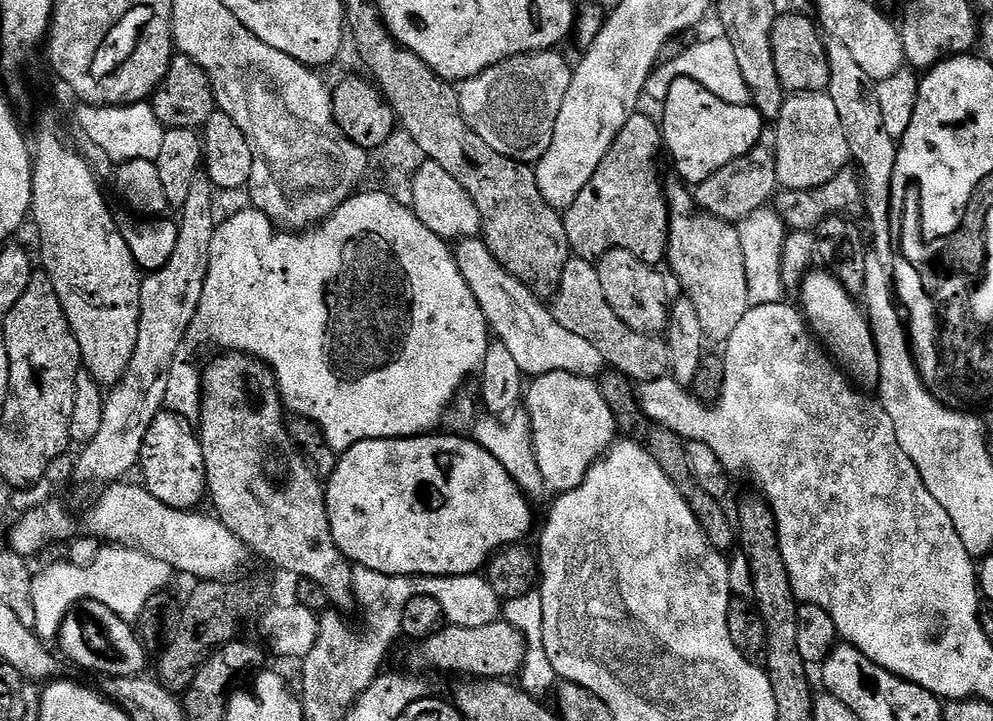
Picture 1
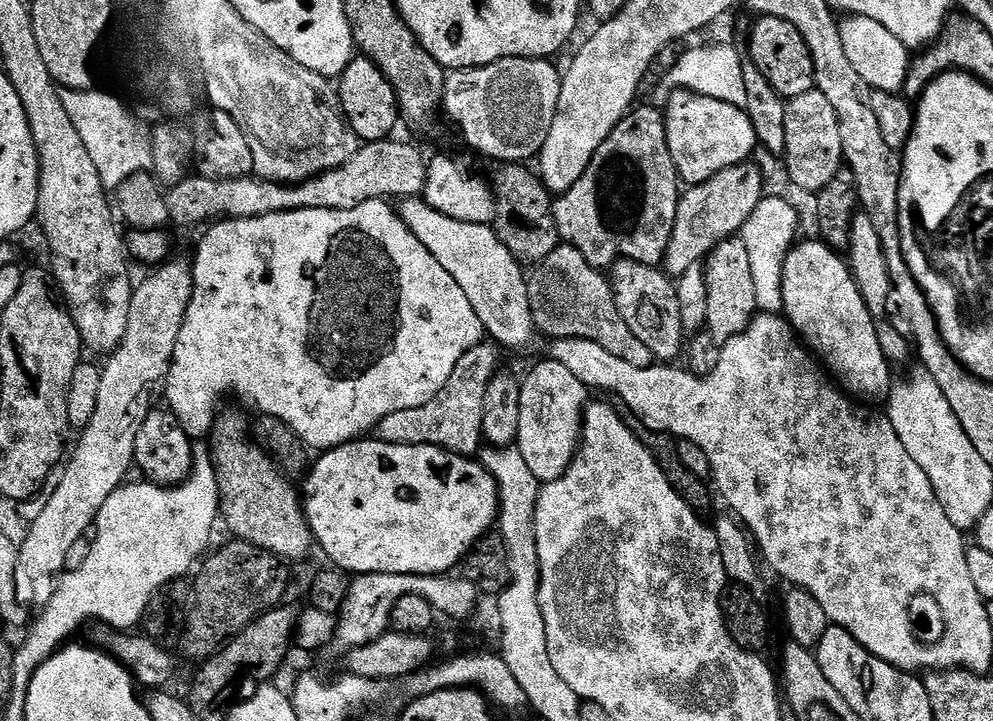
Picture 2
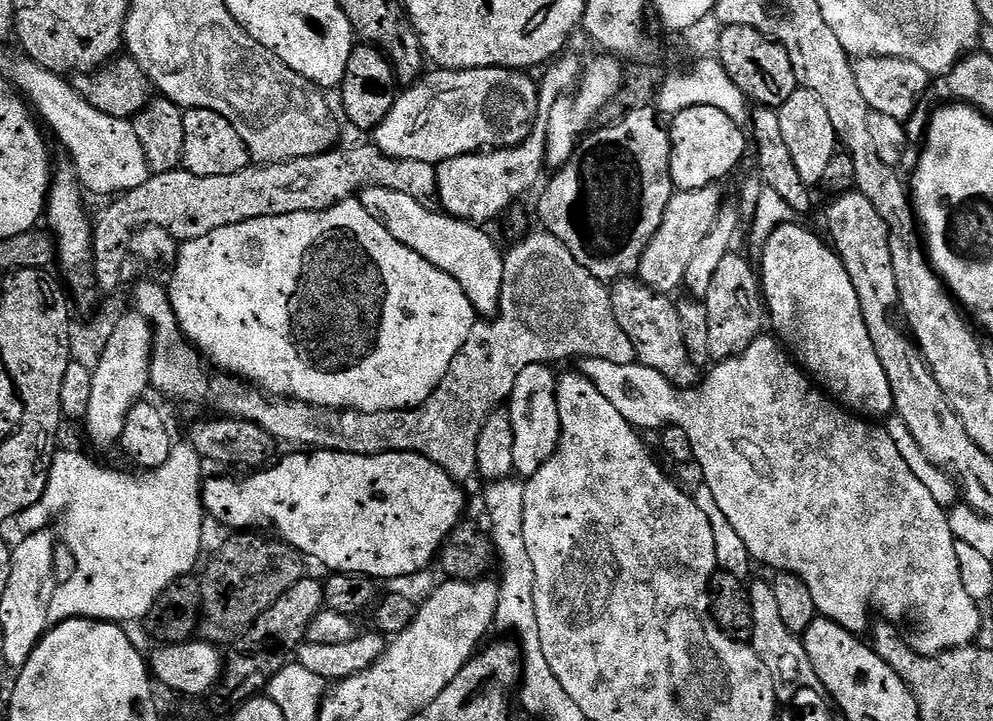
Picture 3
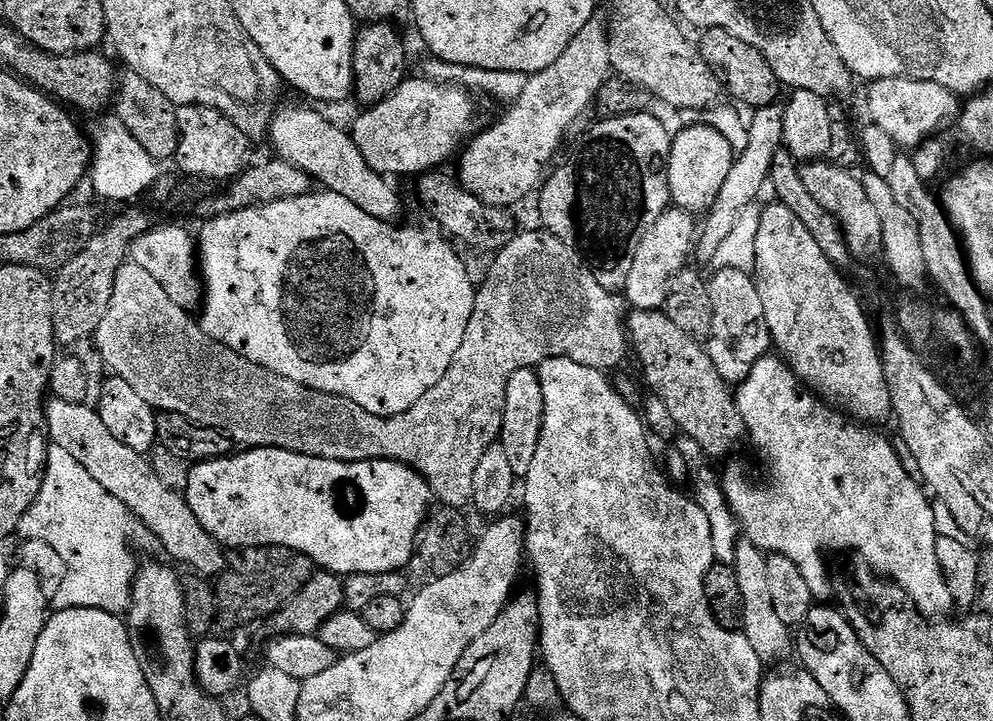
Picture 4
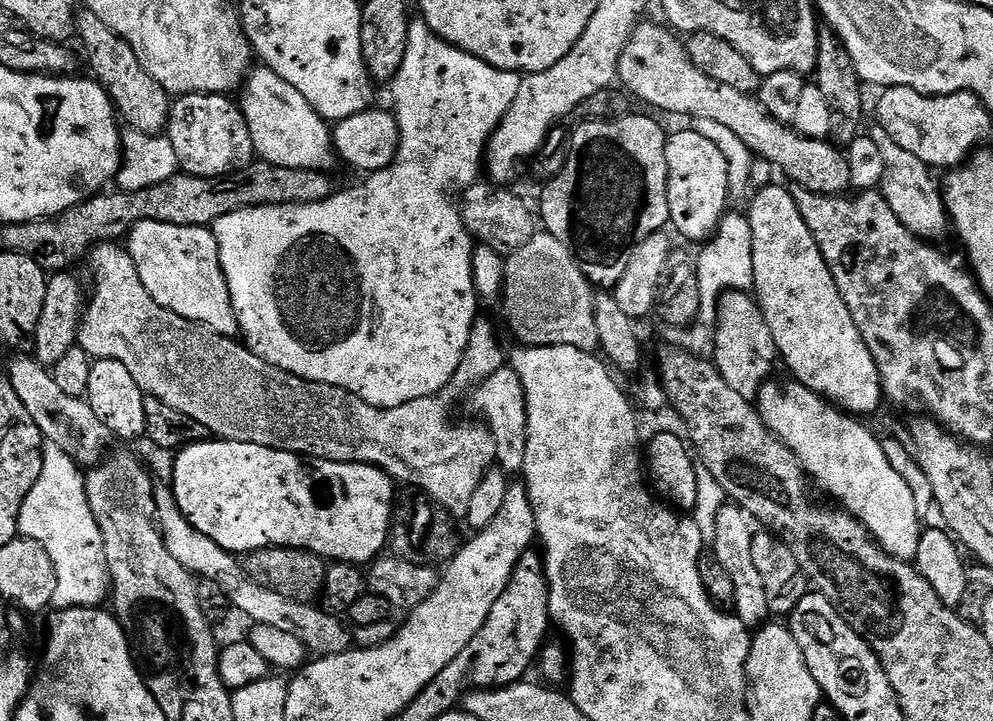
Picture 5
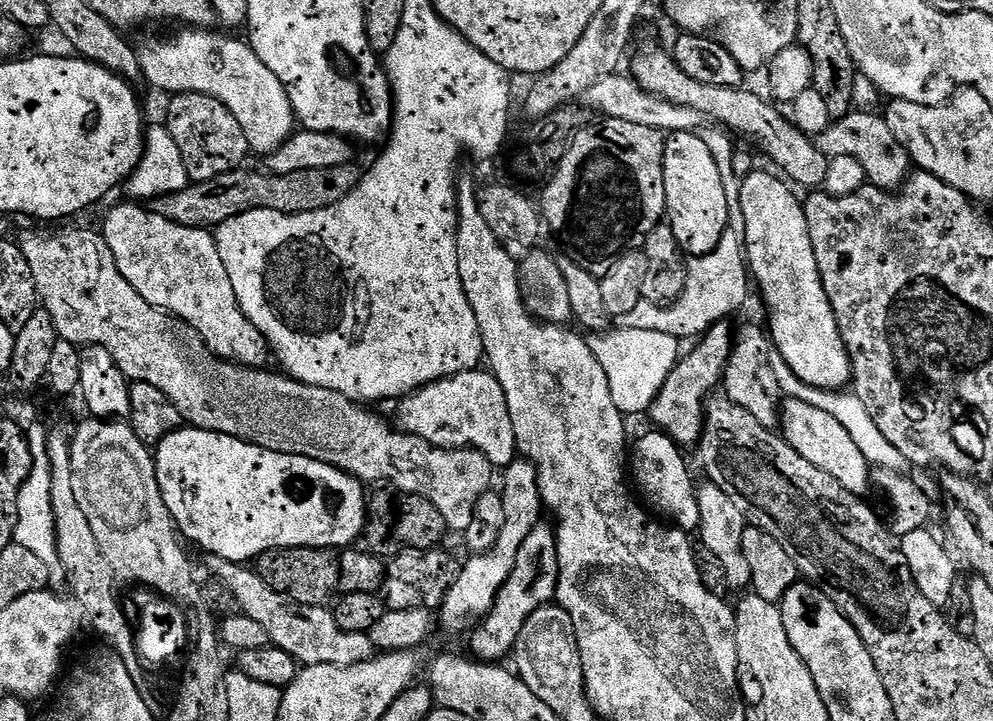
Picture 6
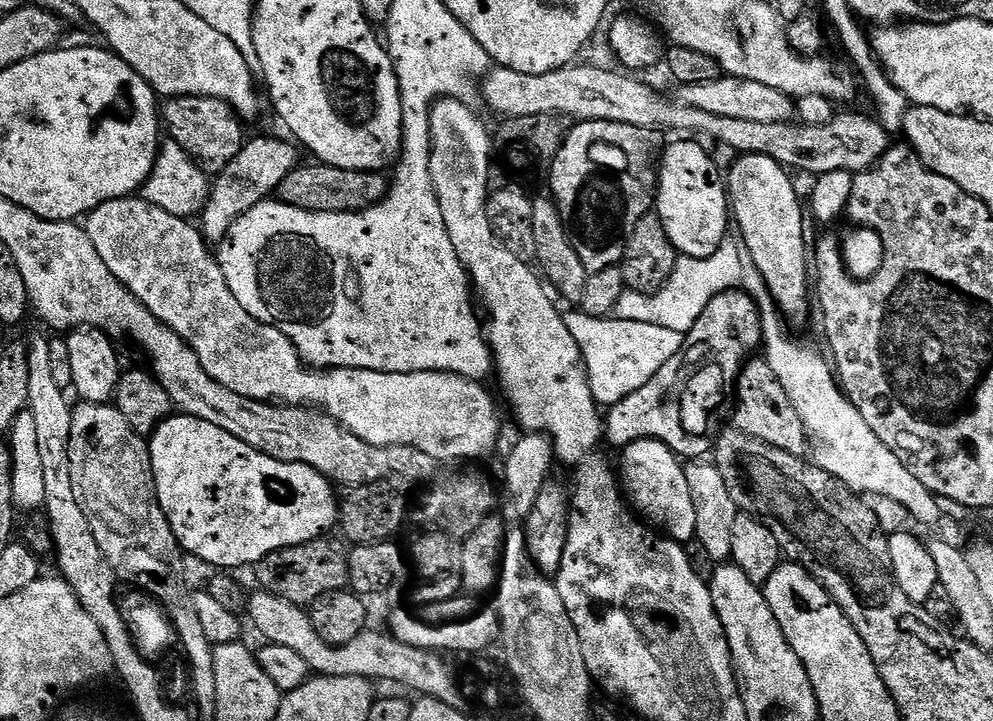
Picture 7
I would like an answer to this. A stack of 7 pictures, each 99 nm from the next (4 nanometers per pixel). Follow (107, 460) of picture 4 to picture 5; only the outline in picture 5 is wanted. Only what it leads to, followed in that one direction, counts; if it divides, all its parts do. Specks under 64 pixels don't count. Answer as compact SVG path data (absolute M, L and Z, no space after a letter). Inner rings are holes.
M24 354L13 355L16 357L8 364L6 378L11 381L18 398L22 398L22 406L26 406L30 418L34 418L34 426L38 426L47 443L62 446L62 450L66 450L66 454L70 454L70 458L77 464L99 464L105 459L104 447L110 443L110 437L106 426L102 426L102 421L94 415L94 410L90 410L87 399L70 397L61 391L53 373L45 365L40 364L31 355L20 355ZM157 487L154 499L156 523L166 542L166 550L170 550L170 554L174 554L174 559L182 562L182 566L186 566L186 570L193 576L214 582L214 586L222 586L222 590L228 595L229 605L235 611L237 608L242 615L249 616L252 624L275 626L285 634L294 634L294 638L301 640L309 653L317 657L342 654L353 647L353 633L344 629L345 621L339 615L320 606L294 602L290 598L282 598L282 594L274 594L272 588L265 588L259 580L249 575L243 563L233 553L222 550L222 546L218 546L218 542L213 542L211 538L206 538L206 534L198 534L198 530L190 526L182 510L178 510L178 502L171 487Z

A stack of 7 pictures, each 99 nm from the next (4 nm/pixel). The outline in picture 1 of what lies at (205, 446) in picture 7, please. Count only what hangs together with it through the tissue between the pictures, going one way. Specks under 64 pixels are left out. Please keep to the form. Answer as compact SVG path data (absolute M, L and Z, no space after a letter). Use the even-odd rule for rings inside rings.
M421 434L419 436L410 436L407 438L401 438L399 440L359 440L354 446L350 446L350 450L339 453L336 461L336 469L332 472L331 476L327 477L326 487L324 489L324 505L328 508L328 522L330 524L330 530L332 531L332 540L335 542L338 550L344 555L344 557L353 565L369 568L375 572L381 572L387 576L470 576L479 573L481 569L487 565L488 561L505 546L516 546L521 543L520 540L528 531L532 528L532 512L528 506L529 497L525 495L522 489L517 486L510 476L506 474L506 470L500 462L492 454L486 450L482 450L482 446L478 446L475 439L465 437L460 434L447 434L448 436L434 436L436 434Z

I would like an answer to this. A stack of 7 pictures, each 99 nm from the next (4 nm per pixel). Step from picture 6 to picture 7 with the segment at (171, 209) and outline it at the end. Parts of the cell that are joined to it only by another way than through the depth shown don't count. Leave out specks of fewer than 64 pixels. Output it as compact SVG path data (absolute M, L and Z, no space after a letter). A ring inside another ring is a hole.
M311 163L297 166L290 174L286 174L278 189L281 202L311 212L361 212L363 208L377 204L390 187L389 177L384 172L342 170L338 166Z

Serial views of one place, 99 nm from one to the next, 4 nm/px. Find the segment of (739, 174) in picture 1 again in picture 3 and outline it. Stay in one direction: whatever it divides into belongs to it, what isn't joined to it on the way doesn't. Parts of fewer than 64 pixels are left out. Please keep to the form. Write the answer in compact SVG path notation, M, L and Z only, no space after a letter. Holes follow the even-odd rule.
M713 186L685 192L677 191L672 195L658 234L654 234L650 246L646 246L642 254L638 278L644 284L665 294L675 293L675 288L679 289L683 285L686 266L690 266L690 261L694 259L698 245L705 240L706 234L714 230L714 222L726 203L726 197L718 189L719 187Z

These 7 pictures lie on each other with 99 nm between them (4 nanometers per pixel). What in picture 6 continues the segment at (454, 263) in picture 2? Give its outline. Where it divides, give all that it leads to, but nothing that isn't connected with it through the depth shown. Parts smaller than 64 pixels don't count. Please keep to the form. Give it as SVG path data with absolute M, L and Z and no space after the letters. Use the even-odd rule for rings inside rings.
M188 26L177 36L146 41L136 52L143 79L167 94L197 92L218 98L242 126L249 149L261 158L267 157L291 138L298 124L284 83L270 74L251 44L243 39L227 40L212 31Z

